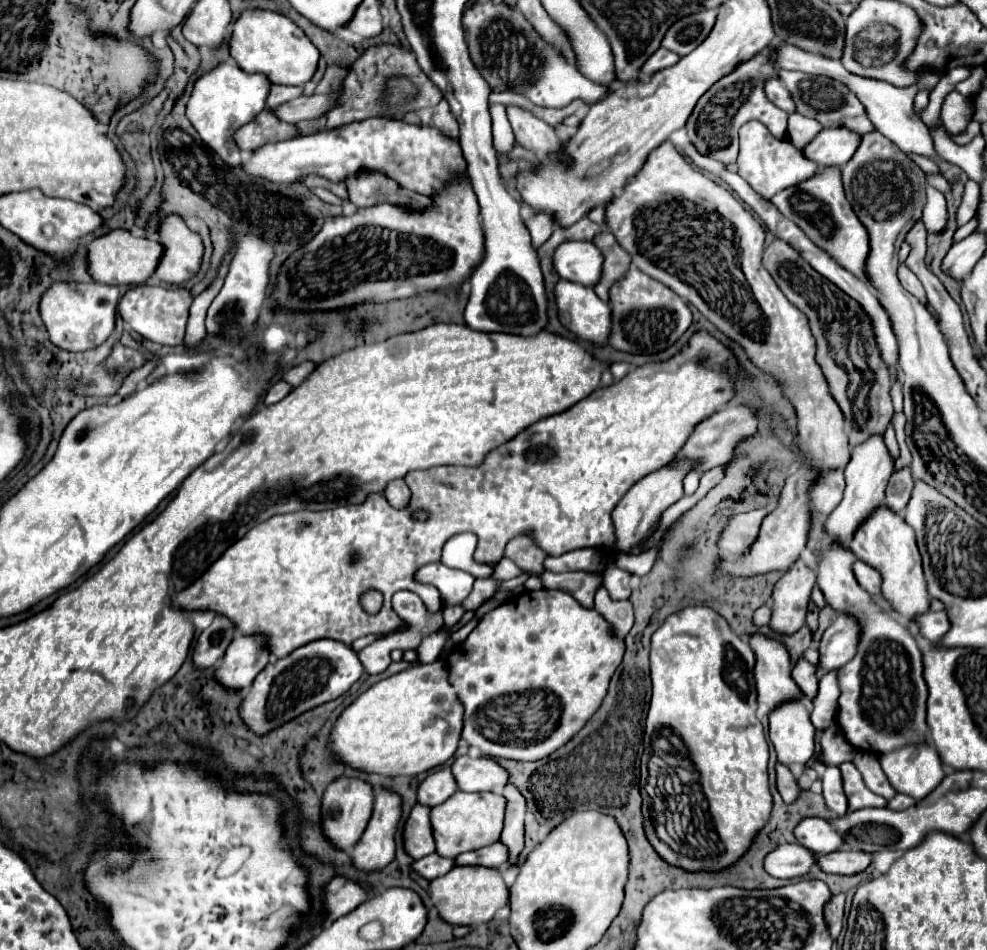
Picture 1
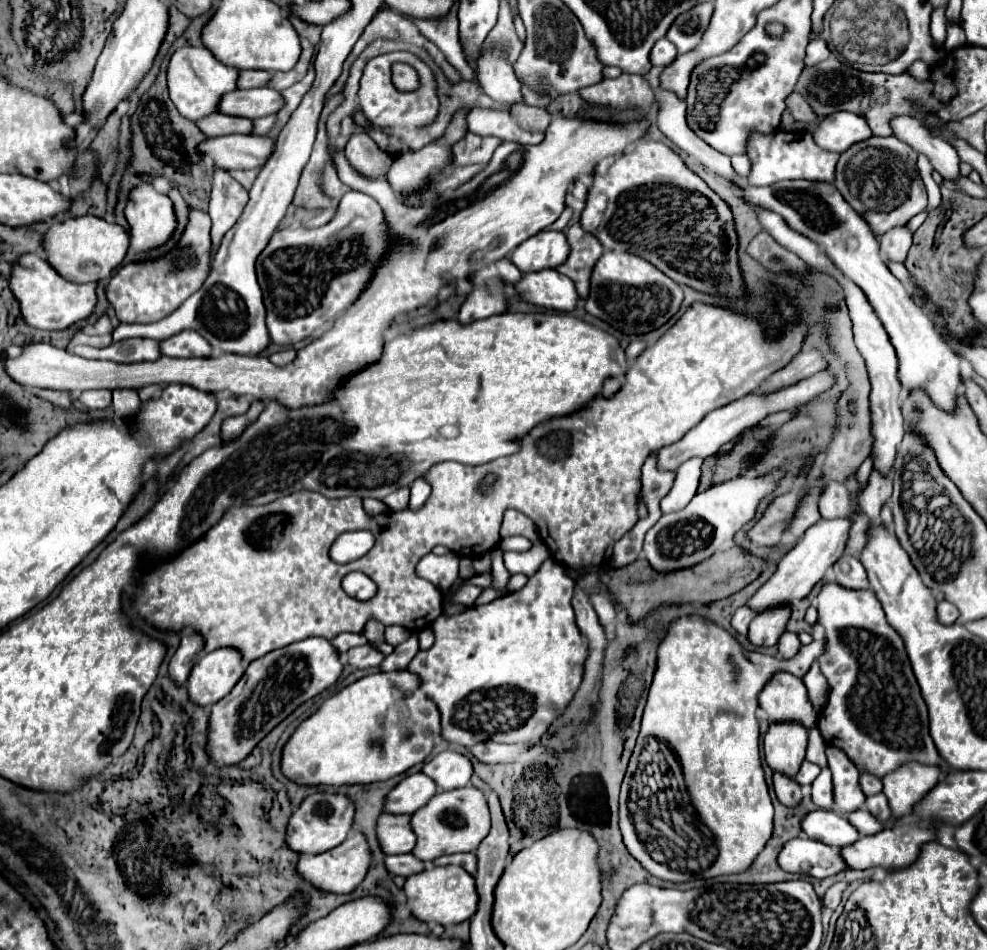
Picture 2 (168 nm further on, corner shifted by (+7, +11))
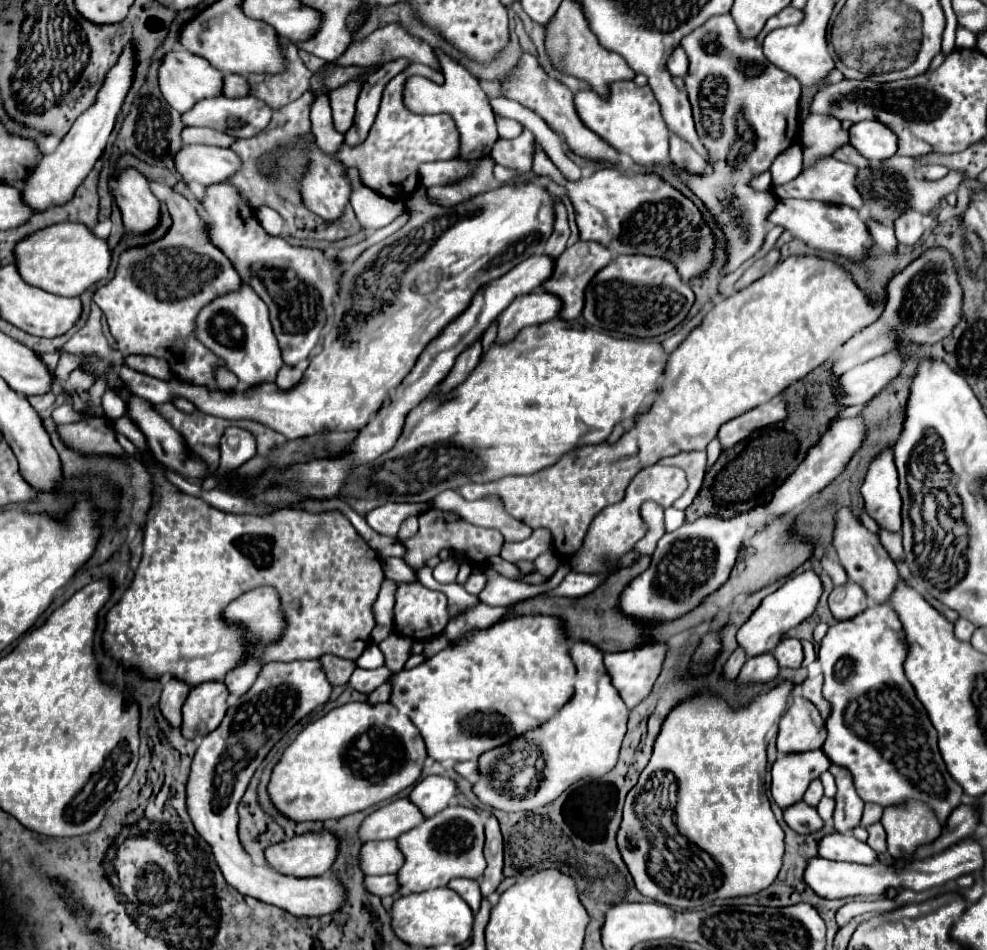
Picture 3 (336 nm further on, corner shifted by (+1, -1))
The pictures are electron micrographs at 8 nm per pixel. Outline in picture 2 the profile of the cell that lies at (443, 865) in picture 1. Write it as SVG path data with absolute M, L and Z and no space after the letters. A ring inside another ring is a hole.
M403 853L403 855L389 855L385 859L385 865L389 869L389 873L393 875L415 875L421 873L425 869L425 861L417 859L413 853Z

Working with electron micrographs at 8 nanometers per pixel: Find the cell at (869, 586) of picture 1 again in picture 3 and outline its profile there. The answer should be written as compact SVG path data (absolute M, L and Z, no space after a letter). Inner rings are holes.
M849 581L847 585L835 587L831 591L829 609L835 621L847 621L867 609L867 597L859 585Z

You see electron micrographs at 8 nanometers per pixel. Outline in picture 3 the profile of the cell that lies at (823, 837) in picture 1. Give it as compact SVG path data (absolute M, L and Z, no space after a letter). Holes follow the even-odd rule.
M841 833L823 837L819 843L819 855L823 859L847 861L847 863L859 863L859 865L873 865L875 861L879 861L877 853L867 843Z

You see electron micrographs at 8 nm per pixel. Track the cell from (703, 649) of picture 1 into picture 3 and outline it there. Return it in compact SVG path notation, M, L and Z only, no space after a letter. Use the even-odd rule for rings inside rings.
M781 681L775 689L771 689L771 691L763 693L763 695L759 695L747 709L731 709L721 697L707 695L707 693L699 693L697 697L693 697L693 699L689 699L689 701L677 705L677 707L669 713L669 717L665 719L665 723L663 723L663 727L661 727L661 733L659 733L659 737L657 737L657 741L655 741L655 749L653 749L653 757L651 757L649 765L645 767L645 771L641 773L637 785L629 791L629 795L627 795L627 799L625 799L623 819L621 819L621 827L619 827L619 831L617 831L617 847L619 847L621 859L625 861L629 873L631 873L631 877L633 877L633 881L635 881L635 887L637 887L637 891L639 891L641 895L645 895L645 897L649 897L649 899L653 899L653 901L659 901L659 903L663 903L663 905L675 907L675 909L679 909L679 911L681 911L681 909L689 911L689 909L697 909L697 907L709 905L709 903L715 901L715 899L731 899L731 897L755 895L755 893L767 889L767 887L775 881L775 877L777 877L777 873L779 873L779 869L781 869L781 865L783 865L783 829L779 827L779 823L777 823L777 819L775 819L775 815L773 815L773 811L771 811L769 799L767 799L765 787L765 777L767 774L766 735L767 731L769 731L769 727L777 721L779 713L783 711L783 707L785 707L787 697L791 695L791 691L793 691L793 683ZM659 771L669 771L669 773L673 773L673 775L675 775L675 785L677 785L677 803L675 803L673 813L671 813L671 823L673 823L673 829L675 829L675 831L671 829L669 835L661 835L663 831L661 831L661 827L659 827L659 837L661 837L659 841L663 841L665 851L661 849L661 843L659 843L659 851L655 851L653 831L651 831L651 829L645 825L645 821L643 821L643 819L647 817L647 813L639 813L639 811L651 811L651 809L645 809L645 807L647 807L645 793L647 793L647 789L649 789L651 777L655 777ZM687 851L695 851L695 853L697 853L697 859L691 859L691 853L689 853L689 857L687 857L687 855L685 855Z

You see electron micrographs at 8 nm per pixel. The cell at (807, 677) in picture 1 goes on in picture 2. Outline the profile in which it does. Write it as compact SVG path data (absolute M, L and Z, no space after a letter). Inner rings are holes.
M785 631L779 639L779 657L781 659L793 659L793 655L797 655L797 651L801 649L801 641L795 633Z

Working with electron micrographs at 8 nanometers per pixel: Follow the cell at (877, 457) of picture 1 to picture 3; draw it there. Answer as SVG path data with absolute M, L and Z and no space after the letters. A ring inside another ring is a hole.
M805 571L805 573L789 579L781 589L777 589L769 597L765 597L761 607L749 617L749 621L737 633L737 643L745 651L747 659L773 651L777 647L777 641L789 629L797 627L803 619L807 619L815 611L817 601L821 597L821 591L823 591L823 587L821 587L821 579L817 577L817 573L815 571Z

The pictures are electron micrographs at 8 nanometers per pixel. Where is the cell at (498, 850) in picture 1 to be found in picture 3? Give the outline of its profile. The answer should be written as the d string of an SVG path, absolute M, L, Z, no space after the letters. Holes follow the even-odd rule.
M453 879L449 883L449 887L471 907L471 911L477 915L479 911L479 905L481 905L481 891L479 891L479 885L477 881L471 881L471 879Z

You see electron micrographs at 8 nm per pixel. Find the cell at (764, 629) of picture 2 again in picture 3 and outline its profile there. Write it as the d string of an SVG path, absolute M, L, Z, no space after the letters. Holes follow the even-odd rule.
M771 653L757 655L741 667L741 673L737 677L739 685L765 685L773 681L779 673L779 665L775 663L775 657Z

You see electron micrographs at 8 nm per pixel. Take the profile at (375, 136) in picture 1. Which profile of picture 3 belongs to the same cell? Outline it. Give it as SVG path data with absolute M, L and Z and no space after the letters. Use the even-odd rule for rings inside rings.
M183 145L175 157L175 169L185 183L213 185L239 171L241 161L231 149L207 145Z

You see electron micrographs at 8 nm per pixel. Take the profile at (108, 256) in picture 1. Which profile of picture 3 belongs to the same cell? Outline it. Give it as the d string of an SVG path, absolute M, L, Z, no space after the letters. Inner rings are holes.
M59 223L27 235L15 245L17 271L25 283L39 287L47 293L77 297L93 283L105 281L111 265L111 251L105 239L95 237L81 223Z

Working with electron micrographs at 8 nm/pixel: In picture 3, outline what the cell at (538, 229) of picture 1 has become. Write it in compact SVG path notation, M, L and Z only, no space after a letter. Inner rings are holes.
M493 321L487 331L483 334L482 337L482 347L483 347L483 353L481 357L488 351L490 345L495 341L497 336L497 321Z

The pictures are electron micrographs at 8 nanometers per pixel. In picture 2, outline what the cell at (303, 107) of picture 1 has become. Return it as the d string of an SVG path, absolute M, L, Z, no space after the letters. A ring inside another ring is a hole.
M263 87L249 91L233 91L221 99L219 111L227 115L239 115L247 119L259 119L273 113L279 113L285 107L285 99L281 93Z

